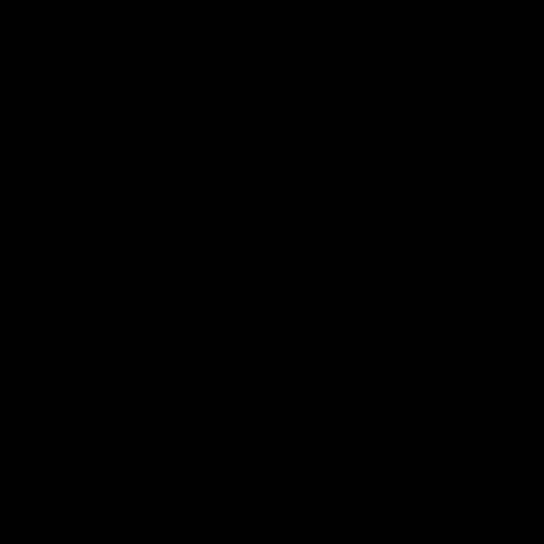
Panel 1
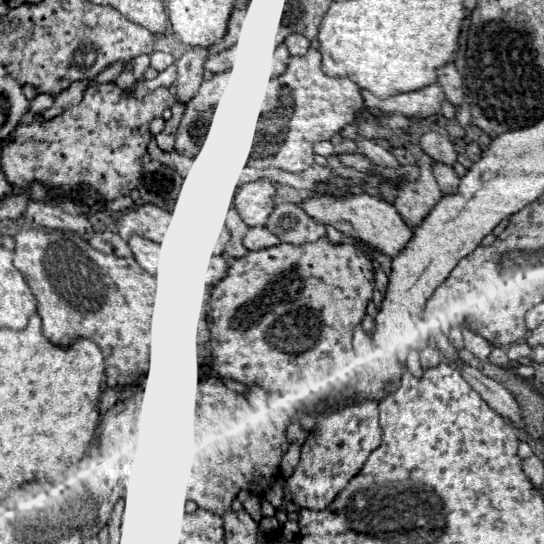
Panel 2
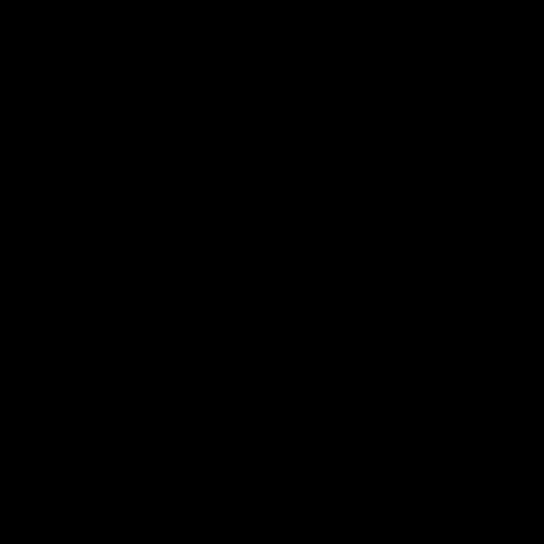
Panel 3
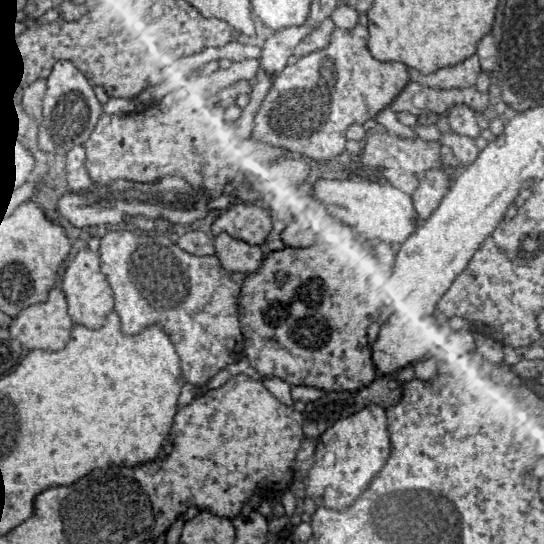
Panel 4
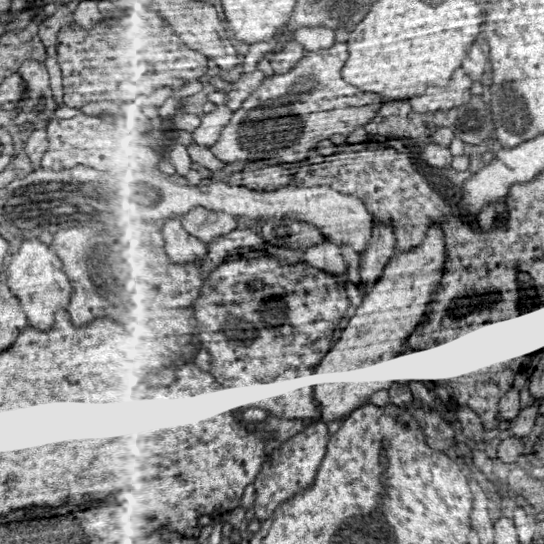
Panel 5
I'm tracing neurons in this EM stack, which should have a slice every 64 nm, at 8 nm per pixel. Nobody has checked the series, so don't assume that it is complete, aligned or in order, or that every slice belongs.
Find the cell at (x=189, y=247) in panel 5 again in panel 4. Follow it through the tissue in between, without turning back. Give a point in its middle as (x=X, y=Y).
(x=235, y=256)

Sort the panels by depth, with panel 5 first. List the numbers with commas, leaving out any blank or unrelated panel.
5, 4, 2

